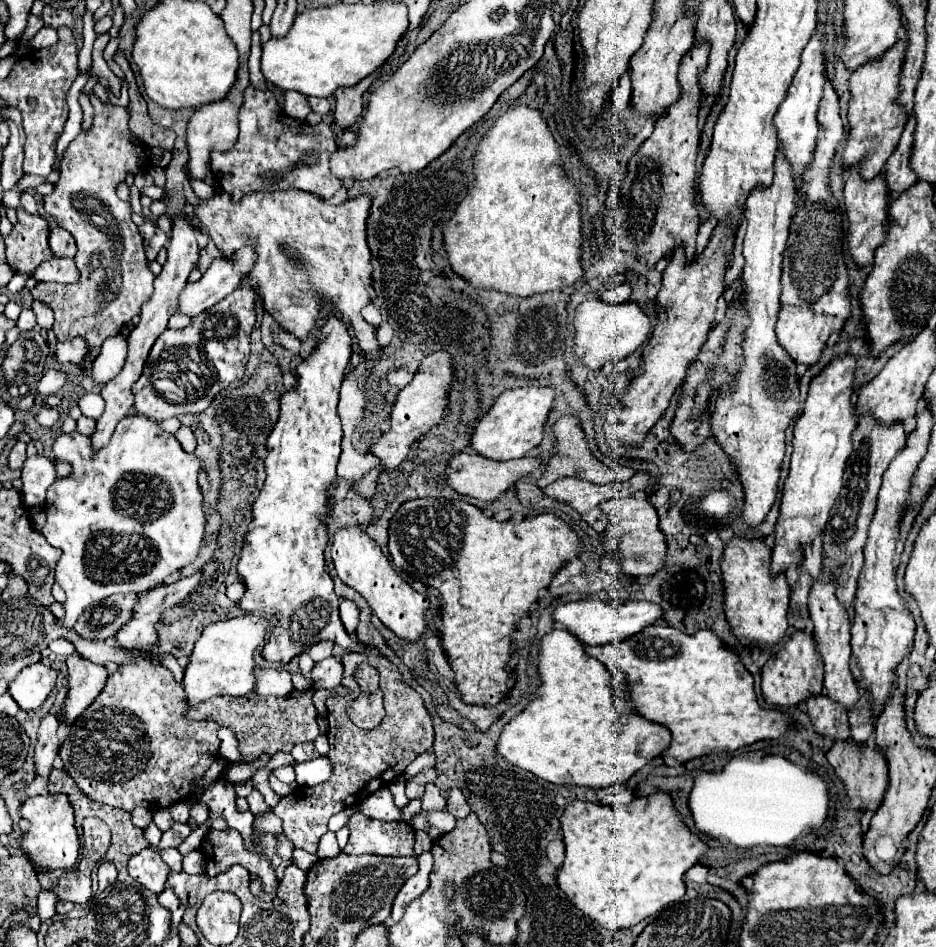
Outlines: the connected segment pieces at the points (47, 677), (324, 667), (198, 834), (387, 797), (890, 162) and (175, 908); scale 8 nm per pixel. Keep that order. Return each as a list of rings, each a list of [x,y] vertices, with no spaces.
[[[36,662],[18,672],[18,676],[8,684],[8,694],[22,710],[36,710],[44,704],[46,696],[56,684],[56,670]]]
[[[334,656],[318,662],[312,672],[310,672],[310,682],[312,682],[312,690],[320,690],[320,688],[326,688],[326,690],[332,690],[336,686],[340,686],[342,682],[342,662]]]
[[[210,820],[206,822],[206,824],[202,824],[202,826],[198,826],[194,832],[190,832],[190,836],[178,846],[178,850],[180,850],[180,854],[188,854],[188,852],[192,852],[192,850],[196,850],[198,846],[200,846],[200,840],[206,836],[206,832],[210,830]]]
[[[384,786],[380,790],[376,790],[372,796],[368,796],[362,804],[360,810],[364,816],[368,818],[376,818],[376,820],[384,820],[384,822],[394,822],[400,820],[400,808],[394,806],[392,794],[390,790]]]
[[[912,116],[912,120],[906,124],[906,130],[902,132],[902,138],[900,138],[896,150],[892,152],[892,156],[884,164],[882,174],[884,174],[886,186],[888,186],[888,194],[892,198],[900,196],[902,192],[906,192],[916,182],[916,178],[912,176],[912,170],[908,168],[908,154],[910,154],[910,148],[912,148],[914,126],[916,126],[916,120]]]
[[[166,888],[166,890],[164,890],[160,896],[158,896],[158,900],[160,900],[160,904],[162,904],[162,906],[166,906],[166,908],[172,912],[172,924],[174,924],[174,926],[178,926],[178,924],[182,922],[184,906],[180,904],[178,896],[174,894],[174,890]]]

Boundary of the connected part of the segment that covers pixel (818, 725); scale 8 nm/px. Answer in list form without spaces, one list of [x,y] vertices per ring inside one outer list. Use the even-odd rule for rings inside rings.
[[[824,694],[818,698],[810,698],[806,702],[806,712],[812,720],[814,732],[820,736],[830,736],[832,740],[848,740],[848,712],[840,708],[836,702],[828,700]]]

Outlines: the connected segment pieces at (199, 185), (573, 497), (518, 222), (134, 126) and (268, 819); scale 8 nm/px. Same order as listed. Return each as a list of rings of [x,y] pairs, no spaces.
[[[188,178],[188,180],[190,180],[190,186],[192,186],[192,190],[194,190],[194,194],[196,194],[198,198],[202,198],[202,200],[212,198],[212,194],[214,194],[214,188],[212,188],[212,186],[208,186],[208,184],[202,182],[202,180],[192,180],[192,178]]]
[[[634,474],[628,482],[610,482],[602,486],[588,484],[586,480],[562,478],[548,484],[542,492],[548,498],[570,504],[588,526],[596,532],[604,532],[604,512],[600,512],[600,502],[648,490],[648,484],[650,480],[646,474]]]
[[[516,106],[502,114],[482,136],[472,160],[474,182],[454,216],[444,224],[444,250],[452,270],[474,288],[504,292],[510,296],[534,296],[556,288],[572,286],[582,276],[580,240],[582,222],[578,188],[556,166],[558,146],[536,108]]]
[[[114,54],[114,60],[116,64],[124,70],[124,78],[128,82],[128,94],[130,94],[130,130],[134,136],[138,136],[146,146],[154,148],[154,146],[160,146],[160,148],[166,148],[166,150],[172,150],[174,146],[174,140],[176,140],[176,134],[168,128],[162,128],[158,124],[154,124],[148,116],[148,110],[146,110],[146,102],[144,98],[140,96],[138,92],[138,86],[136,86],[136,80],[134,80],[134,74],[126,62],[126,58],[122,54]]]
[[[268,812],[264,816],[256,816],[254,822],[256,828],[260,828],[260,832],[270,832],[270,834],[280,834],[282,826],[280,826],[280,818],[274,812]]]

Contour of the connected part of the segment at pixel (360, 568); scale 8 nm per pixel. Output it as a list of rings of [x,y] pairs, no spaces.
[[[344,526],[334,534],[332,540],[332,562],[336,566],[338,578],[350,586],[356,588],[358,594],[364,596],[364,600],[368,602],[368,606],[372,608],[372,612],[380,618],[380,622],[390,628],[394,634],[398,634],[400,638],[406,638],[410,642],[418,640],[422,636],[422,632],[426,630],[426,620],[424,620],[424,612],[430,606],[428,598],[414,592],[392,568],[390,560],[386,558],[386,554],[380,550],[380,546],[366,534],[364,528],[360,526]]]

